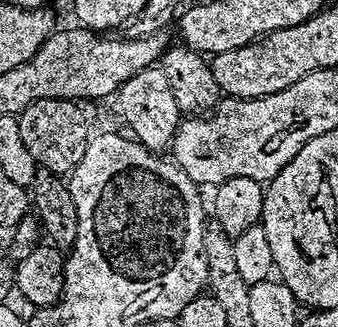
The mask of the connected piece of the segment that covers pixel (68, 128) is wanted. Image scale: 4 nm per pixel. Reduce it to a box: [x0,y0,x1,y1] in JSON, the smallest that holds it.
[17,99,91,175]

